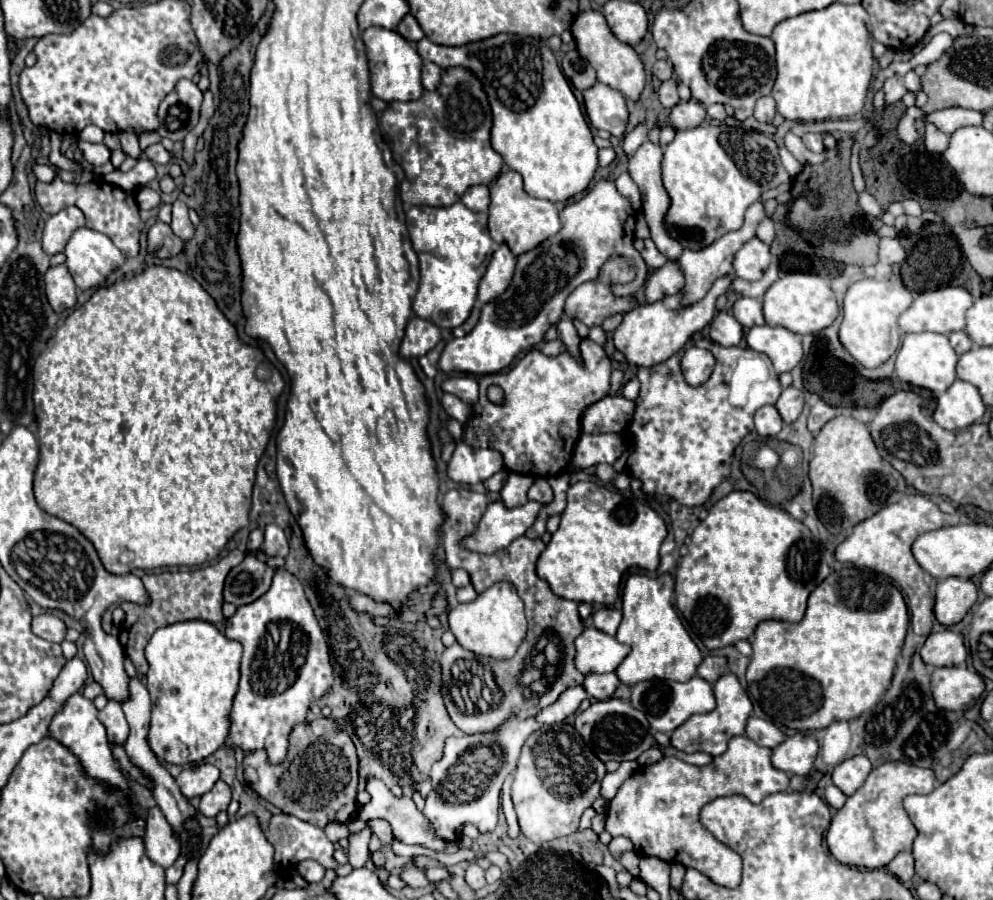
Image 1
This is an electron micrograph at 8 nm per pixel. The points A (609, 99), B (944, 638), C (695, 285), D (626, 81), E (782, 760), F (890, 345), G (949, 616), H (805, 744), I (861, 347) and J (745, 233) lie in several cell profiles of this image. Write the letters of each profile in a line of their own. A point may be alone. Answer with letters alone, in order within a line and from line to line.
A
B
C J
D
E H
F I
G

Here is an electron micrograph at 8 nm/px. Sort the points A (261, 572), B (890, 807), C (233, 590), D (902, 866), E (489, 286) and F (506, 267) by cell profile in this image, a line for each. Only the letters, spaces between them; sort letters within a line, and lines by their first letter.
A C
B
D
E F

